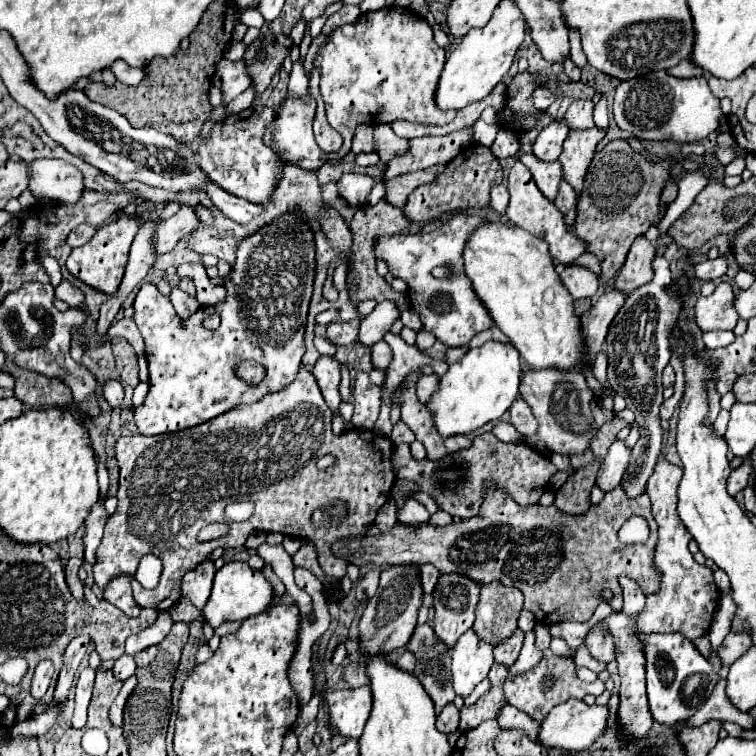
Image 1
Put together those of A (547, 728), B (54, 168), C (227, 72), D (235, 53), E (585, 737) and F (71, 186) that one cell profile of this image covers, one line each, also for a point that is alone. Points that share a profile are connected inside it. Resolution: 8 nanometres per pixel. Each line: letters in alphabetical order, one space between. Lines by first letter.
A E
B F
C
D

